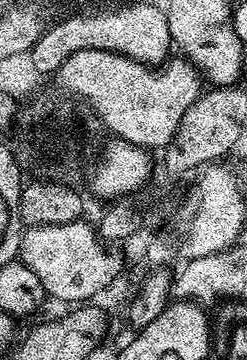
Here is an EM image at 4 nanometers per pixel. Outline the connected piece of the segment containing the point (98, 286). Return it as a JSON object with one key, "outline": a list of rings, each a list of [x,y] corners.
{"outline":[[[85,219],[73,220],[60,226],[30,226],[22,233],[20,259],[28,270],[40,278],[40,286],[44,286],[47,297],[51,301],[63,300],[66,306],[78,306],[83,302],[90,302],[97,292],[102,292],[118,276],[122,268],[122,260],[114,252],[109,252],[107,245],[96,231],[95,225],[86,224]]]}

